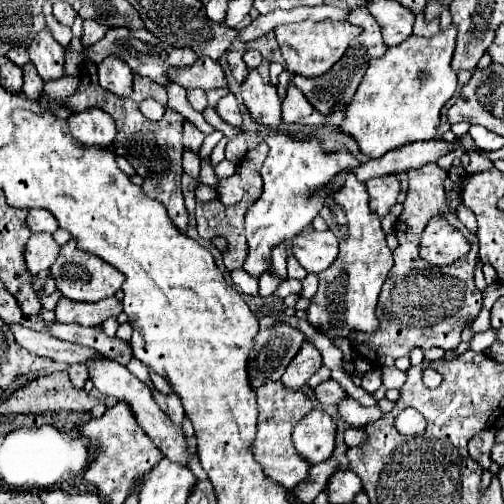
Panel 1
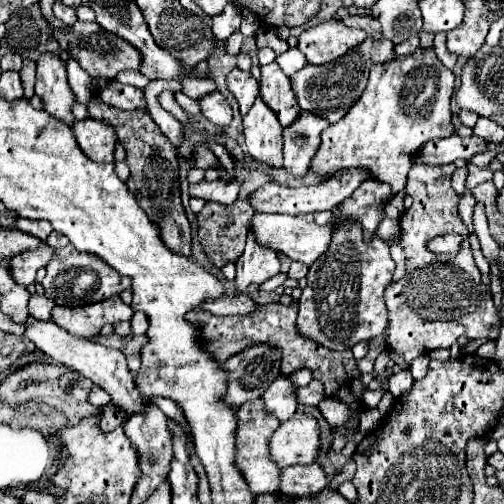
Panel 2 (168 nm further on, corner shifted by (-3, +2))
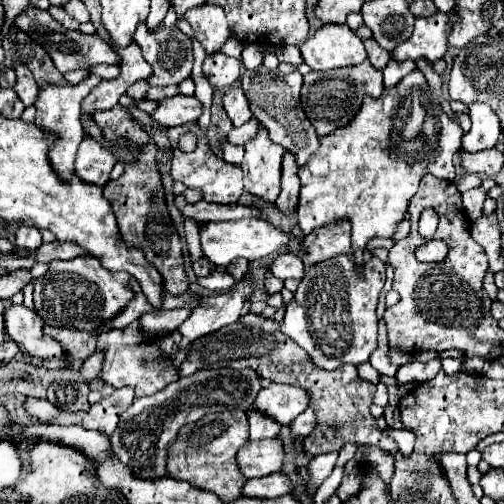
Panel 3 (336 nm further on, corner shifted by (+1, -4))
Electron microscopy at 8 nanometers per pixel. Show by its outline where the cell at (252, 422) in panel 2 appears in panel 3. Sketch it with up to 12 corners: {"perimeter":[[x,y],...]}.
{"perimeter":[[243,410],[207,414],[169,446],[167,474],[243,496]]}

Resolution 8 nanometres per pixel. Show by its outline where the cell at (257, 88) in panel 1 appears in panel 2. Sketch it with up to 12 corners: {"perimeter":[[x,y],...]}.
{"perimeter":[[255,100],[243,118],[247,154],[283,166],[283,128]]}

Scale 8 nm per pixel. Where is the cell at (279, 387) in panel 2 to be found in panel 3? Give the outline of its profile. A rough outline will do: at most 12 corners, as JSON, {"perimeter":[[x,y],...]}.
{"perimeter":[[249,410],[249,440],[273,438],[279,422]]}

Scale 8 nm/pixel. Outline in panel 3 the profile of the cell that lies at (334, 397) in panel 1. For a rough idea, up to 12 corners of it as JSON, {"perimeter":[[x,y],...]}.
{"perimeter":[[261,388],[253,408],[291,424],[309,408],[303,388]]}

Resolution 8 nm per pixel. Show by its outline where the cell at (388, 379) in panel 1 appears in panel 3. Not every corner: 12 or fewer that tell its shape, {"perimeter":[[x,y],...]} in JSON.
{"perimeter":[[441,360],[411,362],[397,370],[399,386],[429,380],[441,370]]}

